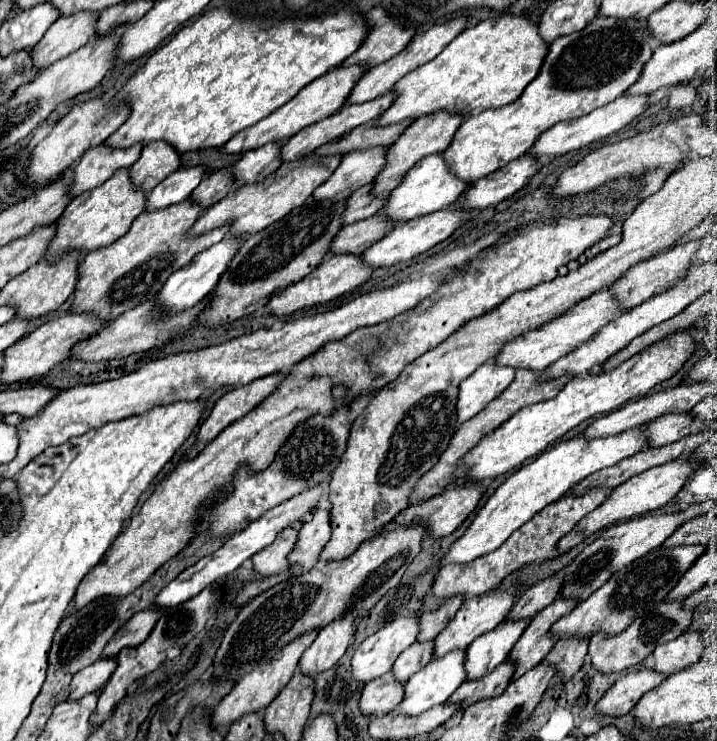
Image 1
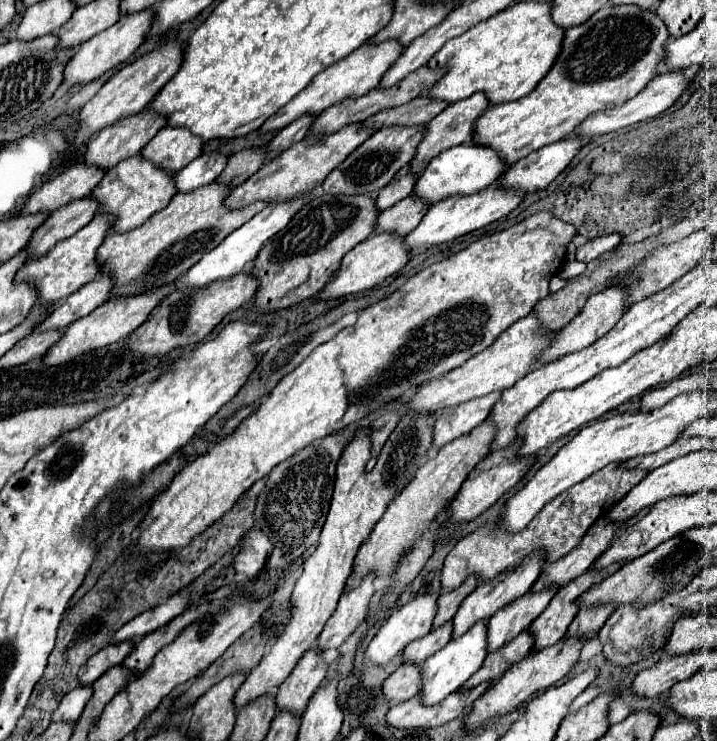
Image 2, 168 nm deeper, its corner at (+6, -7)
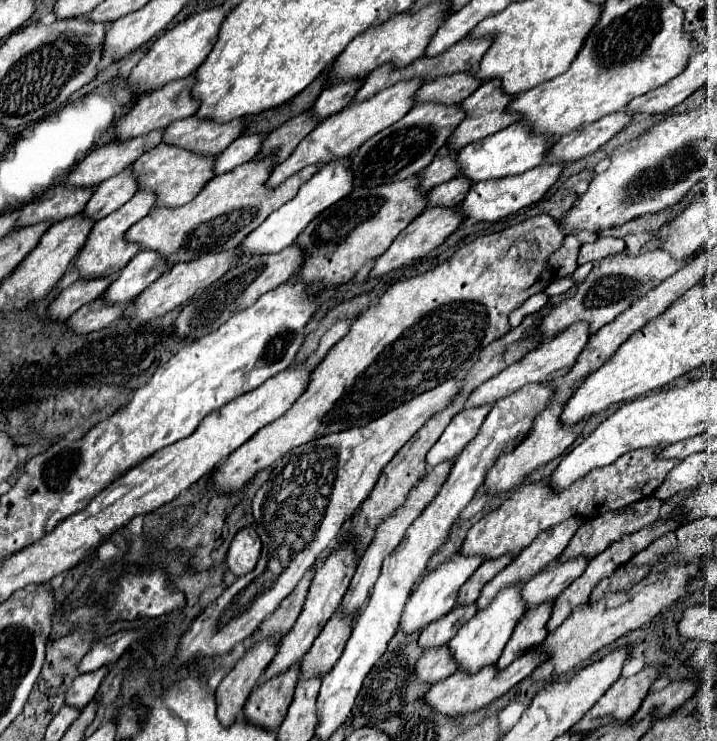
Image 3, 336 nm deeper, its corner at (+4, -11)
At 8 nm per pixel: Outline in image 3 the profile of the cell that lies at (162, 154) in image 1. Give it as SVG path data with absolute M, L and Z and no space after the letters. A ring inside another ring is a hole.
M193 115L171 123L163 141L201 155L219 155L245 131L245 127L247 119L235 119L235 123L215 123L213 119L199 119Z

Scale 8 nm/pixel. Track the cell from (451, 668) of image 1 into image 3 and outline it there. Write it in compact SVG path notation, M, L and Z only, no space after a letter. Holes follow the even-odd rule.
M519 581L519 583L513 583L511 587L505 587L501 589L495 599L485 607L485 609L479 609L459 631L457 635L449 641L449 649L451 649L451 655L453 659L459 663L459 669L461 671L467 671L467 673L475 673L479 671L481 667L485 665L491 665L491 663L497 663L499 655L503 653L503 647L507 645L507 639L511 639L511 631L515 629L515 623L519 623L525 615L525 603L523 603L523 597L521 597L521 589L523 589L525 581Z

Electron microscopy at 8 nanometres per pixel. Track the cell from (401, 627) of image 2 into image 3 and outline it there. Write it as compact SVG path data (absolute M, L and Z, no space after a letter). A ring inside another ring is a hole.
M457 551L451 557L447 557L437 569L429 571L421 579L421 583L417 585L417 589L411 593L411 597L407 599L407 605L405 605L405 611L403 611L403 617L401 617L401 625L399 627L405 633L415 633L415 631L421 631L423 627L427 627L431 621L437 621L443 615L447 615L455 607L457 593L459 593L461 585L475 573L475 569L483 561L485 559L479 557L479 555L463 555L461 551Z

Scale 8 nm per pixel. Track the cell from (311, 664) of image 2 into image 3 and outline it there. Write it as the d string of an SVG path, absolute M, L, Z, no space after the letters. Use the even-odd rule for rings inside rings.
M335 613L315 639L309 653L303 657L301 663L301 679L313 677L313 675L325 675L331 671L331 667L337 663L339 655L343 653L343 643L347 643L347 635L351 635L353 623L347 623L347 619L339 619L339 613Z

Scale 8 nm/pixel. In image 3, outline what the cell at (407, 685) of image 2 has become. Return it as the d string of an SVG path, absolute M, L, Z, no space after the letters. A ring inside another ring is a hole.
M447 645L433 647L423 653L423 657L417 661L415 673L421 683L433 685L437 681L443 681L445 677L455 673L455 663L451 663L451 653L447 651Z

